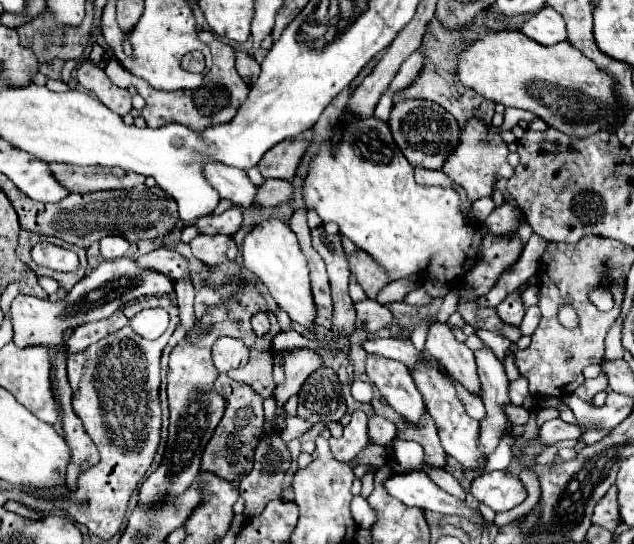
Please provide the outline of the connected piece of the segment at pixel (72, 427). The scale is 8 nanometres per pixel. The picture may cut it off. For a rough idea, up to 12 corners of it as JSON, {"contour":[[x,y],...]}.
{"contour":[[64,348],[56,352],[56,382],[64,438],[72,450],[66,486],[98,464],[98,450],[74,414]]}

